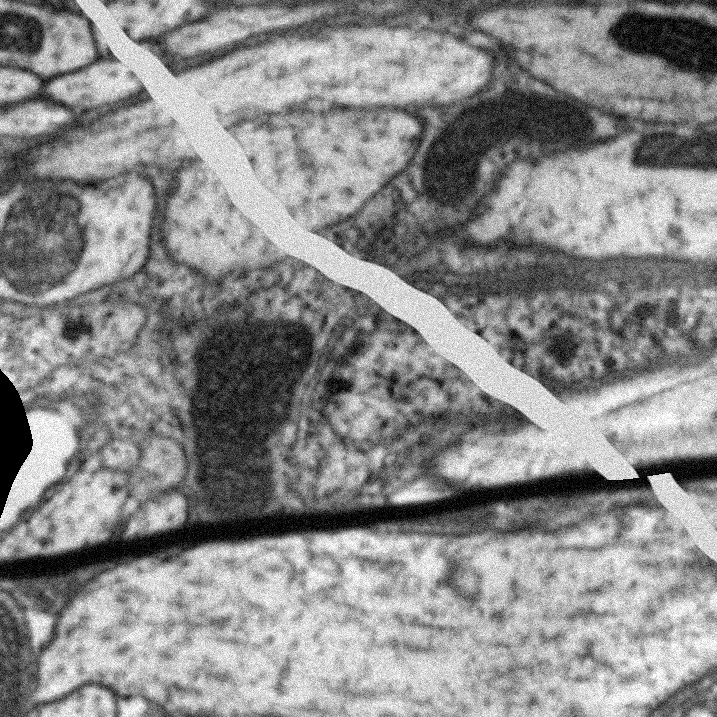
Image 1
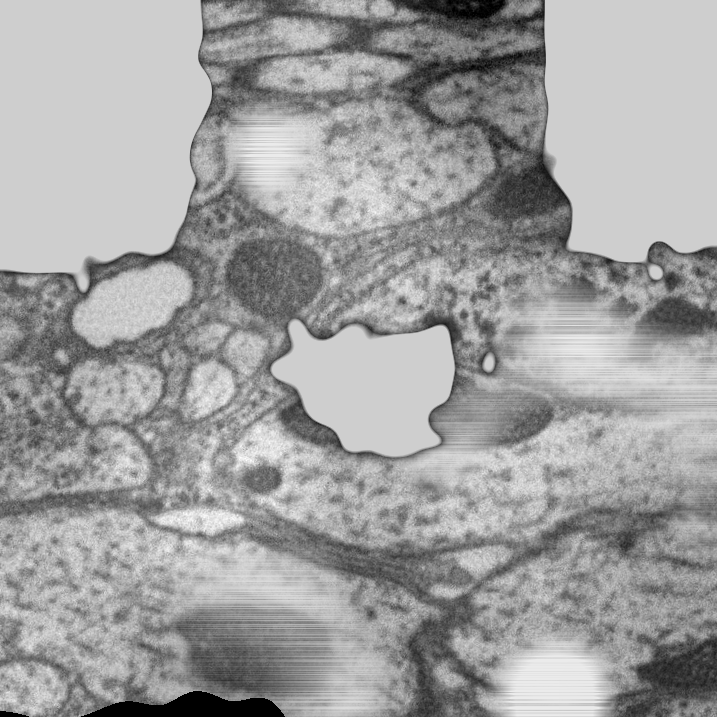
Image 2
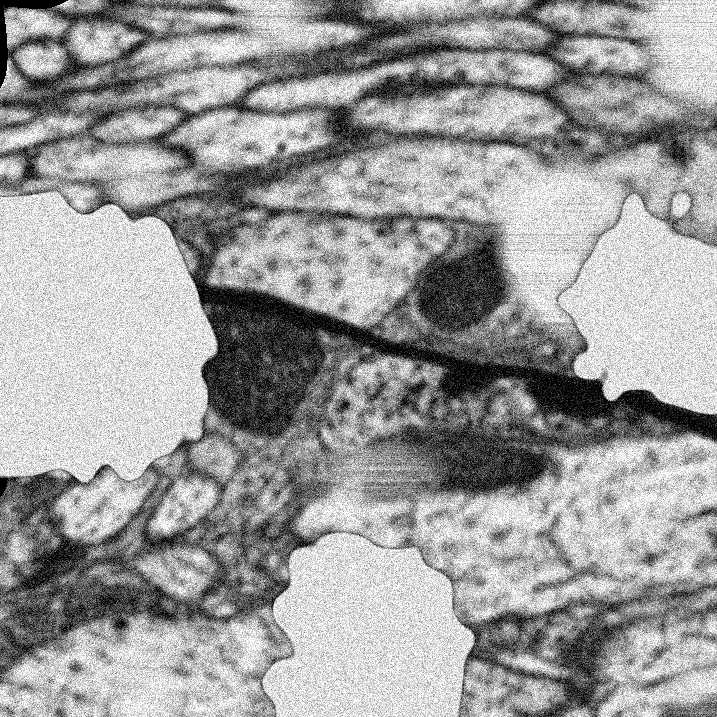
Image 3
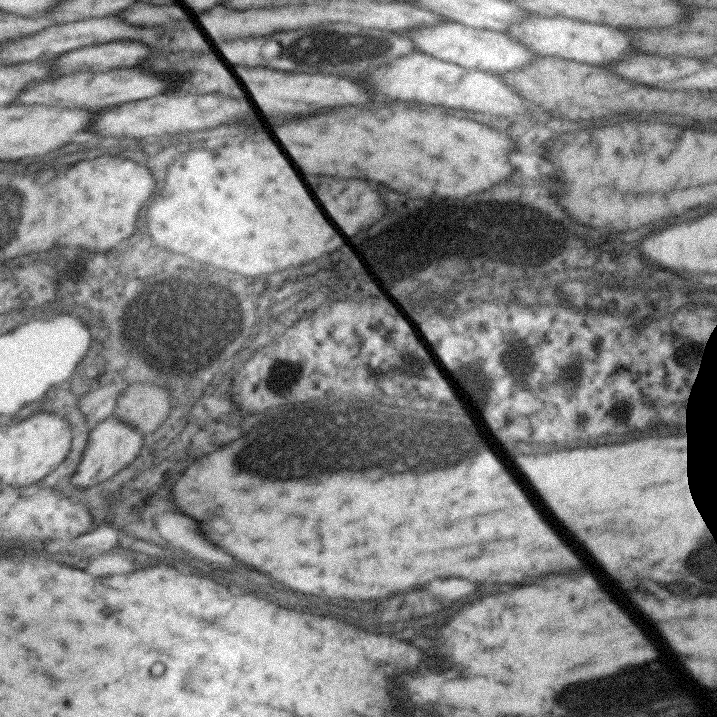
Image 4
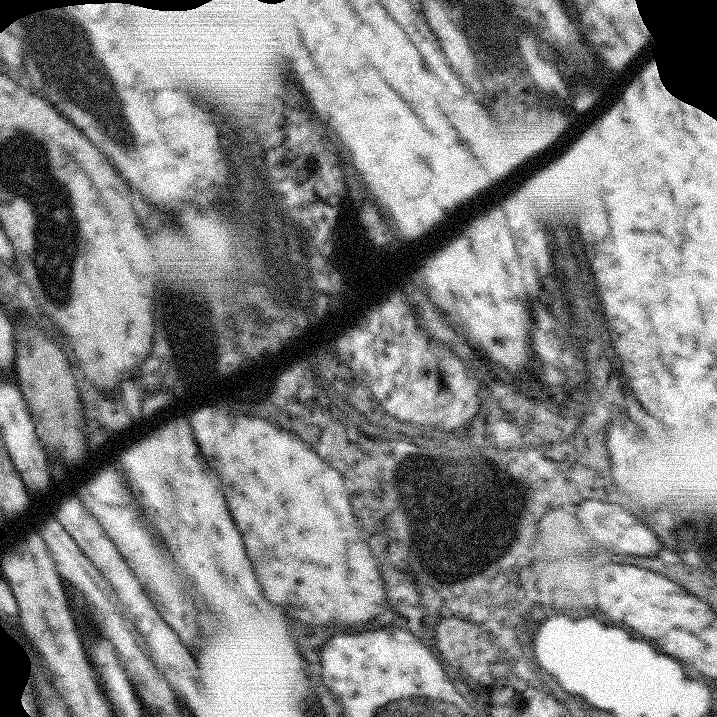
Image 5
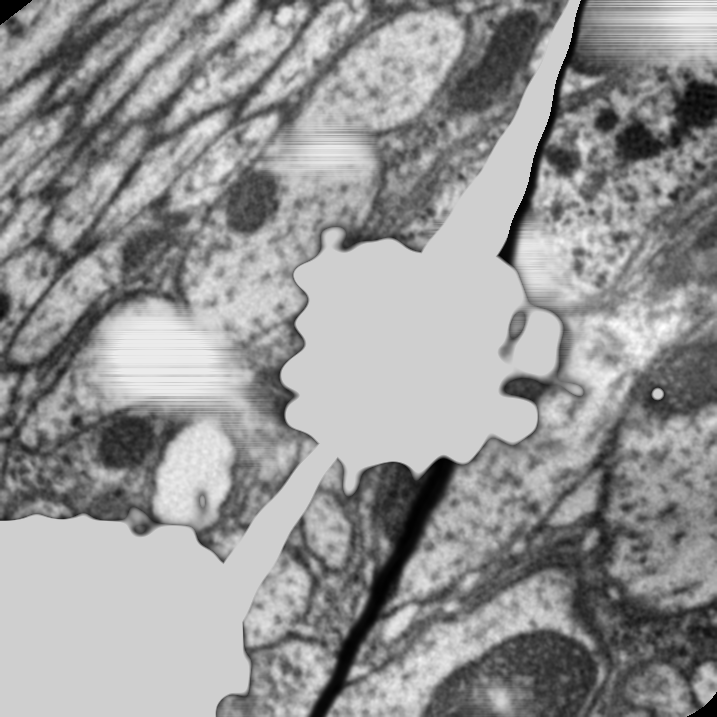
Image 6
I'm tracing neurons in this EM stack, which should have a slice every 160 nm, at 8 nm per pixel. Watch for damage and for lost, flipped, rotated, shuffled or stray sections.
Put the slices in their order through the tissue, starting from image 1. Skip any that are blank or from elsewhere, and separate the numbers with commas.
1, 5, 3, 4, 2, 6

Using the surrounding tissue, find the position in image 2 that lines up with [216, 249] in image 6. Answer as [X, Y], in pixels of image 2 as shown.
[337, 135]

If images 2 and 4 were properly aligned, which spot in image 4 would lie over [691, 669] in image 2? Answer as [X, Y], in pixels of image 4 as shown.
[627, 695]

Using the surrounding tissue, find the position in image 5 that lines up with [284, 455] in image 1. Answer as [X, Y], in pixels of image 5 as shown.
[527, 440]

